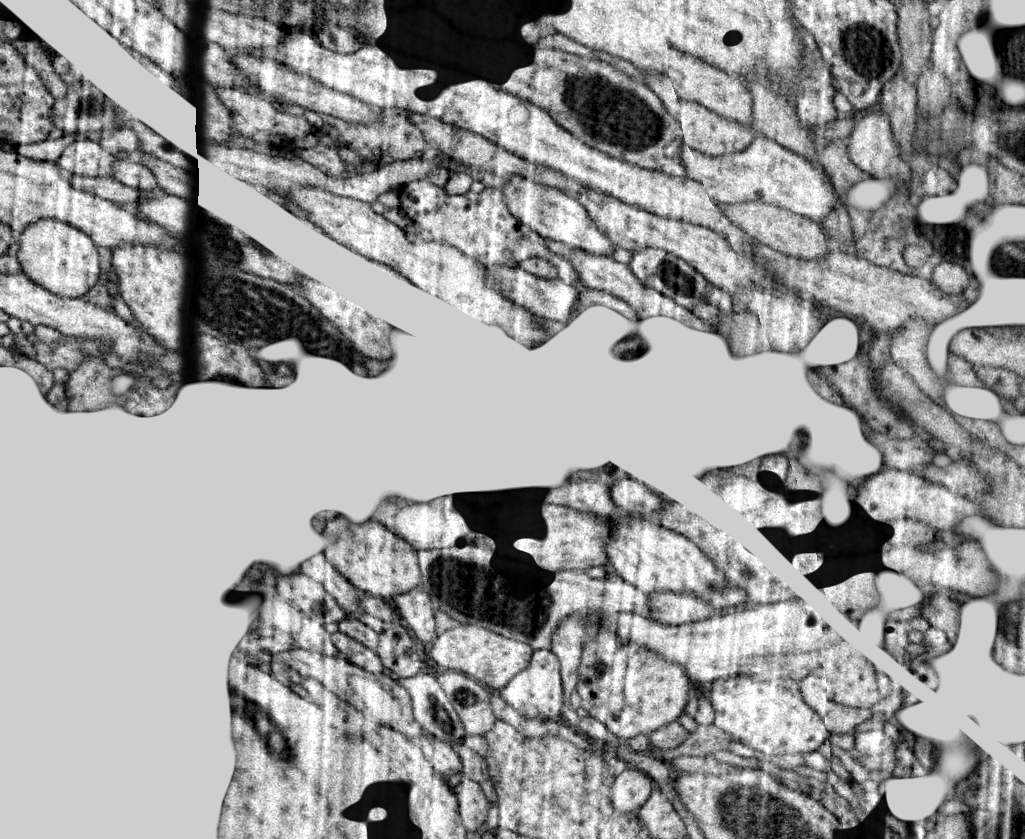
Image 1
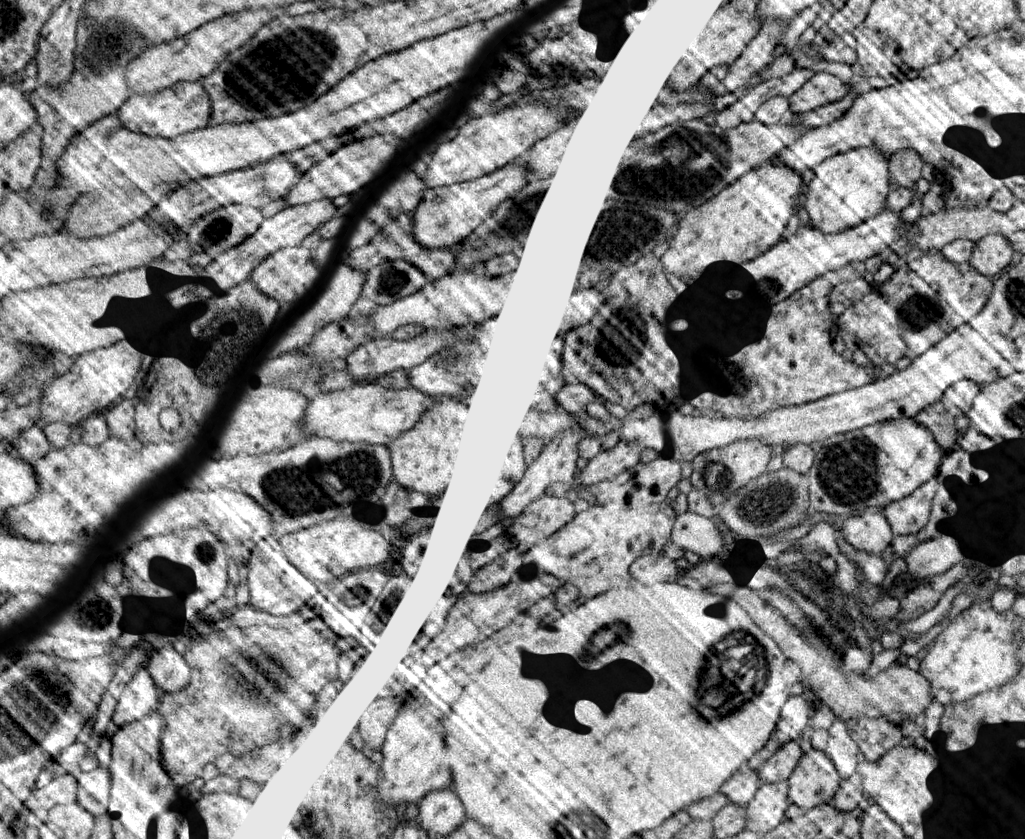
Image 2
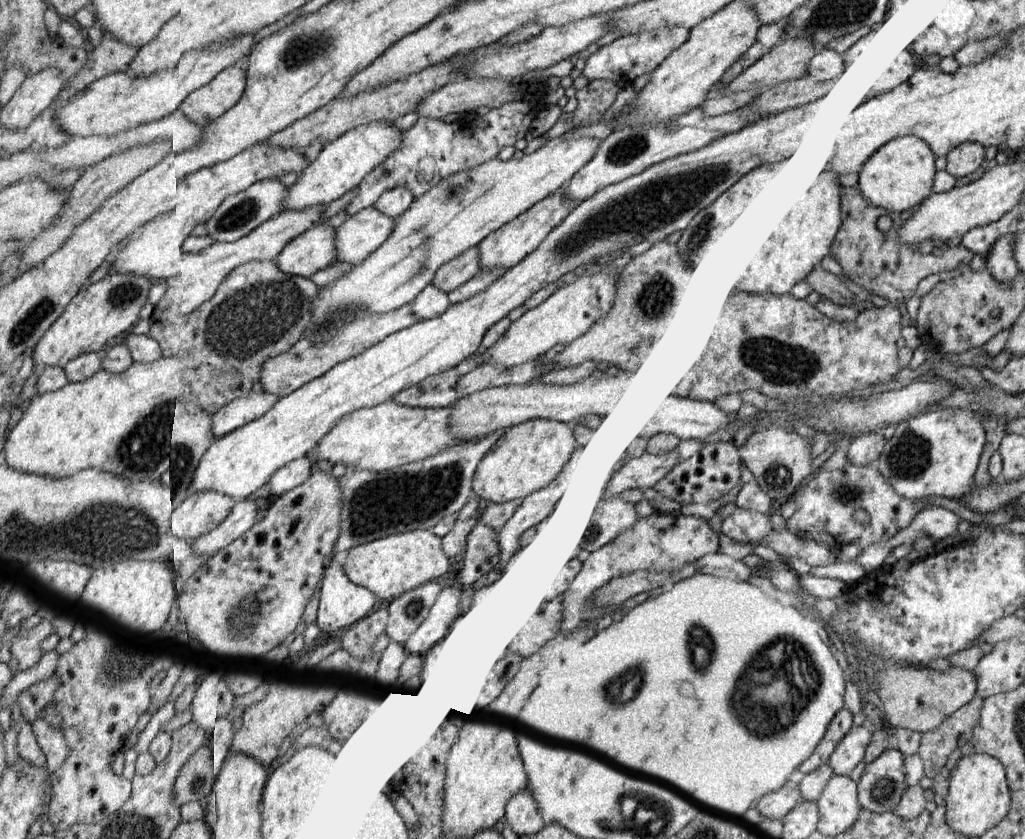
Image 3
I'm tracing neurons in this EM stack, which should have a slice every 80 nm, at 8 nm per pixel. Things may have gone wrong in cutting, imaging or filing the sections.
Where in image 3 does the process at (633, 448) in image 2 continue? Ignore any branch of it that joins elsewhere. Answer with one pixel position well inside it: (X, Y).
(645, 472)

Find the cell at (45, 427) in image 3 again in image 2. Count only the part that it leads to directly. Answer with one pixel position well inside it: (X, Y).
(88, 496)

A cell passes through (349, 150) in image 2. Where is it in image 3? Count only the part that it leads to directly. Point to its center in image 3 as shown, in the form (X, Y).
(344, 163)

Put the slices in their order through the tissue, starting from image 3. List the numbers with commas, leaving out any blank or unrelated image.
3, 1, 2

